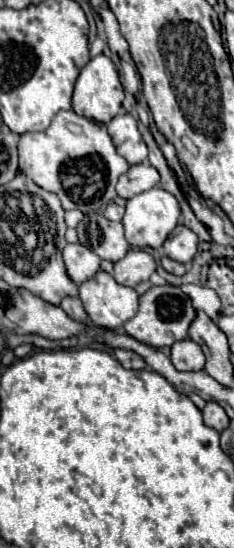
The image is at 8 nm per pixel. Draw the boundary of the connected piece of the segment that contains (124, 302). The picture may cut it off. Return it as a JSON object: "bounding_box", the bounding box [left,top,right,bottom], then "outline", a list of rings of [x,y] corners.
{"bounding_box":[79,270,137,330],"outline":[[[99,270],[89,282],[79,286],[79,298],[95,326],[117,330],[137,312],[137,292],[117,284],[107,272]]]}

